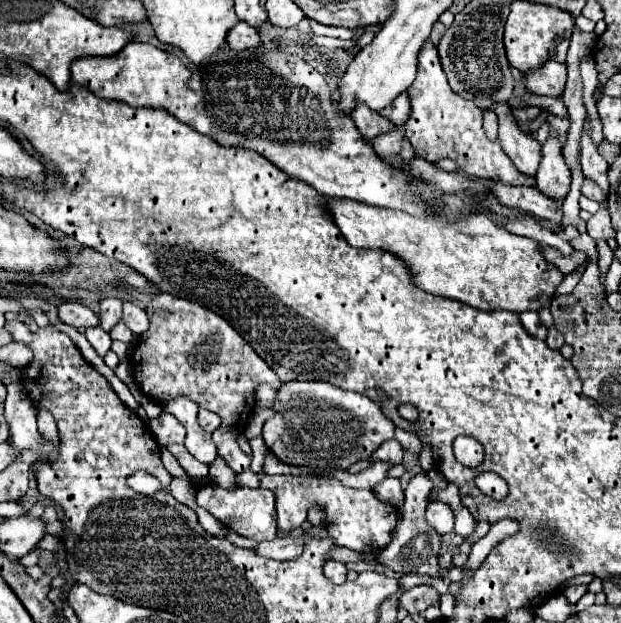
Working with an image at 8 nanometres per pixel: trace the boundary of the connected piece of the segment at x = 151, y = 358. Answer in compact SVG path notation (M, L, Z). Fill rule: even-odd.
M163 293L147 304L147 314L151 326L141 342L133 346L129 356L141 392L157 402L167 402L183 394L201 408L219 414L221 426L213 432L217 452L237 474L249 470L252 457L239 450L235 440L245 430L247 420L255 410L255 386L267 382L273 388L279 388L281 380L237 330L205 306Z

